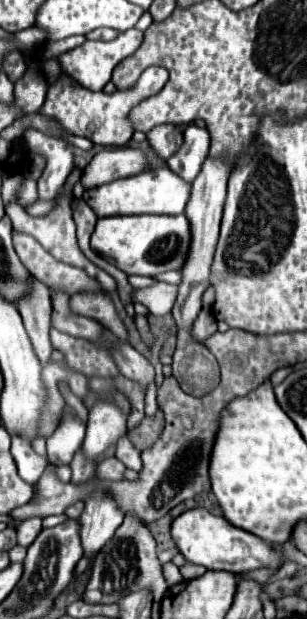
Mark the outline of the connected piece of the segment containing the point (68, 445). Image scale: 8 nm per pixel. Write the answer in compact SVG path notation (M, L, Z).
M66 413L48 443L48 459L54 465L70 465L74 453L82 447L86 423L76 413Z

